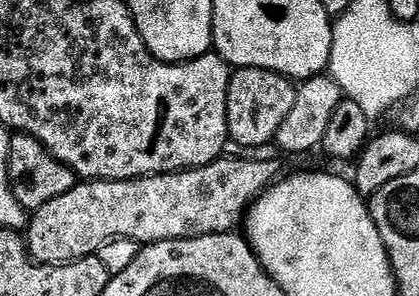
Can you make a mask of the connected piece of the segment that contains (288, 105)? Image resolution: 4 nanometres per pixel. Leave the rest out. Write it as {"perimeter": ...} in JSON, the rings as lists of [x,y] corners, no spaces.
{"perimeter":[[[235,69],[231,73],[230,87],[226,92],[226,129],[229,141],[238,146],[262,146],[265,142],[271,143],[275,132],[284,122],[284,116],[288,116],[288,112],[292,110],[295,93],[295,83],[282,74],[273,74],[271,70]]]}

